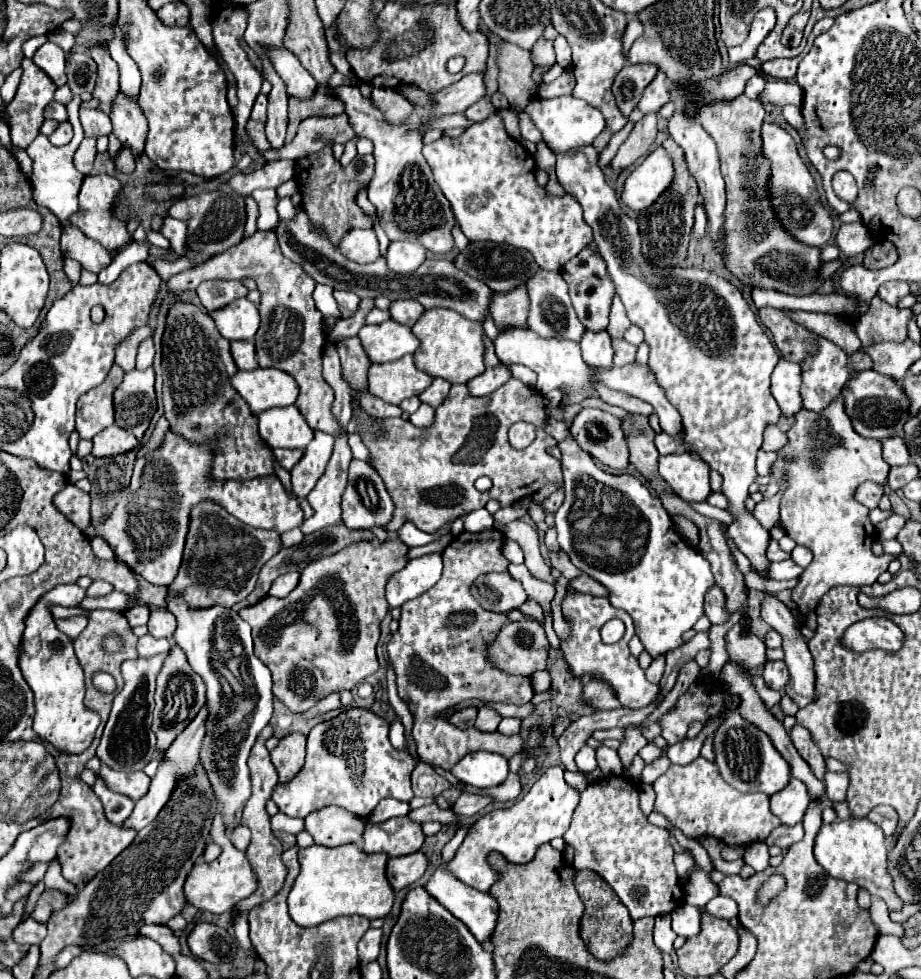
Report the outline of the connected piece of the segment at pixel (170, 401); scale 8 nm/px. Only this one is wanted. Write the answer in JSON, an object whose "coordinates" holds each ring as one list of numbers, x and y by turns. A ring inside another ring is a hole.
{"coordinates":[[176,300,166,314,162,370,164,416,170,428,190,440,216,440,212,478,250,480,274,474,272,452,258,434,256,416,230,384,230,378,238,372,230,354,230,342,220,336,212,318,190,302]]}

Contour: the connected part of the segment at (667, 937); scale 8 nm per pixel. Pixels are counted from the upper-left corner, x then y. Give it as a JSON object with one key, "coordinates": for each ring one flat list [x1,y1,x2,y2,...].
{"coordinates":[[671,915,657,916,653,929,653,940,658,949,671,955,675,951,673,943,676,938,677,935,671,928]]}

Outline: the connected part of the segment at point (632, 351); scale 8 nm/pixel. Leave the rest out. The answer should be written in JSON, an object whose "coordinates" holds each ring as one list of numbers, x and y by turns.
{"coordinates":[[612,340,614,346,614,364,630,364,636,356,636,346,626,340]]}

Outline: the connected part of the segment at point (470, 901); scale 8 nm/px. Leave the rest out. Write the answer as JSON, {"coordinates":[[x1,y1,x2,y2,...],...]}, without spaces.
{"coordinates":[[462,826,462,828,454,834,454,838,444,846,440,866,436,868,436,872,432,874,432,878,424,884,424,888,426,888,426,892,428,892,432,898,436,898,436,900,438,900,448,912,452,912,452,916,456,916,460,922,464,922,466,928,476,936,476,940,478,940,480,944,484,944,484,942,488,942,488,938,490,938,490,934,492,934,492,930,494,930,498,904,496,904,496,900,494,900,490,894,486,894,486,892,478,892,476,888,466,886,464,882,456,880,454,874,450,874,450,870,448,870,448,862,452,862,452,858,454,858,454,854,456,854,458,846,462,844,466,832,468,832,468,828]]}

